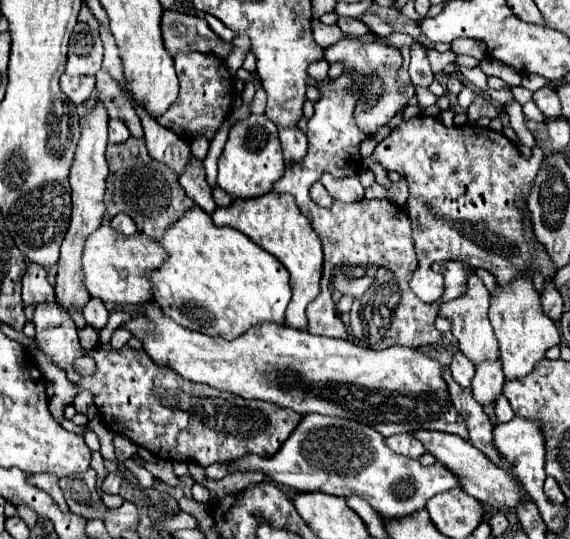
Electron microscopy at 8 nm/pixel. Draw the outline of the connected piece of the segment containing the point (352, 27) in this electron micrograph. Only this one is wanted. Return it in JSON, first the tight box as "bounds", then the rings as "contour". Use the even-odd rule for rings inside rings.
{"bounds":[338,17,370,35],"contour":[[[338,17],[338,23],[340,23],[342,33],[348,33],[348,35],[366,35],[366,33],[370,33],[370,29],[360,19],[354,19],[354,17]]]}

